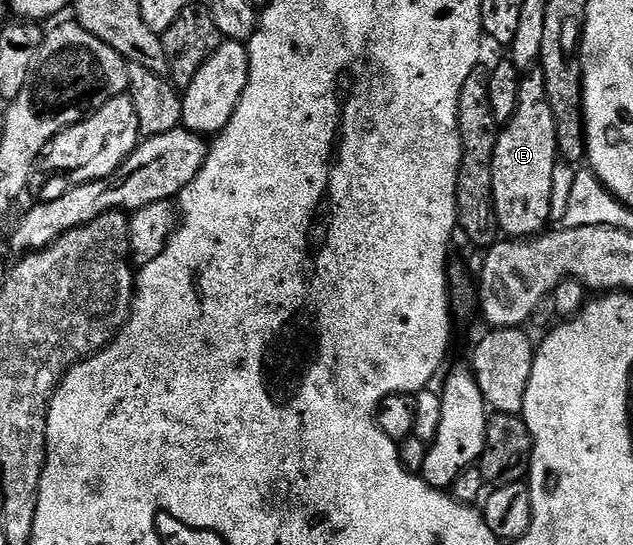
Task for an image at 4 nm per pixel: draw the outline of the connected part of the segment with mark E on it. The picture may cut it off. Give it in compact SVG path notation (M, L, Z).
M534 69L522 74L521 84L519 85L519 105L515 108L515 117L511 117L511 121L500 128L497 144L495 145L495 157L493 158L493 212L497 218L497 225L502 236L509 239L527 239L542 234L550 226L549 218L553 215L553 178L557 175L557 163L559 164L559 156L557 154L557 138L555 137L555 117L551 113L551 101L547 101L547 85L543 73L539 69Z

